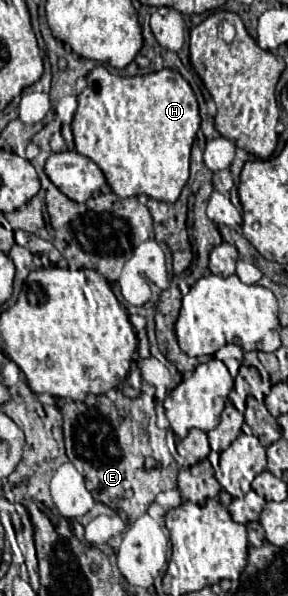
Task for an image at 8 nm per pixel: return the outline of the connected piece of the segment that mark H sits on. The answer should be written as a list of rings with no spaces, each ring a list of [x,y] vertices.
[[[97,66],[89,72],[87,76],[87,86],[85,90],[79,94],[79,106],[77,106],[77,112],[75,112],[75,118],[73,118],[73,136],[75,136],[75,150],[79,154],[85,154],[89,156],[105,174],[105,180],[107,184],[111,186],[111,190],[121,196],[121,198],[129,198],[129,196],[137,196],[137,194],[147,194],[149,198],[155,198],[155,200],[161,200],[161,202],[175,202],[187,182],[187,178],[190,176],[190,159],[191,159],[191,146],[195,142],[195,136],[197,136],[197,130],[201,125],[201,117],[199,114],[199,106],[191,86],[187,84],[187,80],[183,80],[183,76],[177,72],[177,70],[169,70],[169,68],[163,68],[159,72],[151,72],[151,74],[145,74],[145,76],[115,76],[111,74],[105,66]]]

